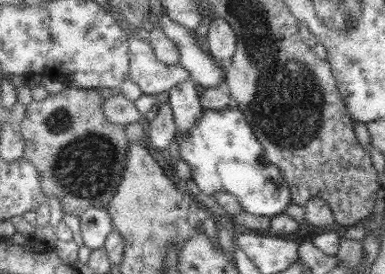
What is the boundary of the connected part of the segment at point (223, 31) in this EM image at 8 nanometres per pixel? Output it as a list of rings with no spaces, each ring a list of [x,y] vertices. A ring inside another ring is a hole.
[[[215,16],[207,32],[208,51],[216,61],[228,63],[236,49],[236,32],[220,17]]]

